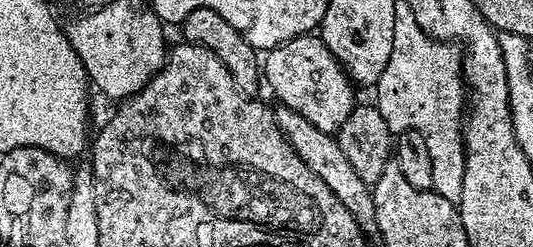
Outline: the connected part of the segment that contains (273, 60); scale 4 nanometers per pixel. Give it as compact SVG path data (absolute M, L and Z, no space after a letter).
M322 35L298 36L270 49L262 57L261 76L266 87L267 84L271 87L272 94L291 111L288 113L300 120L307 120L317 126L317 130L338 133L345 118L349 118L353 104L353 81L329 46L325 46Z

